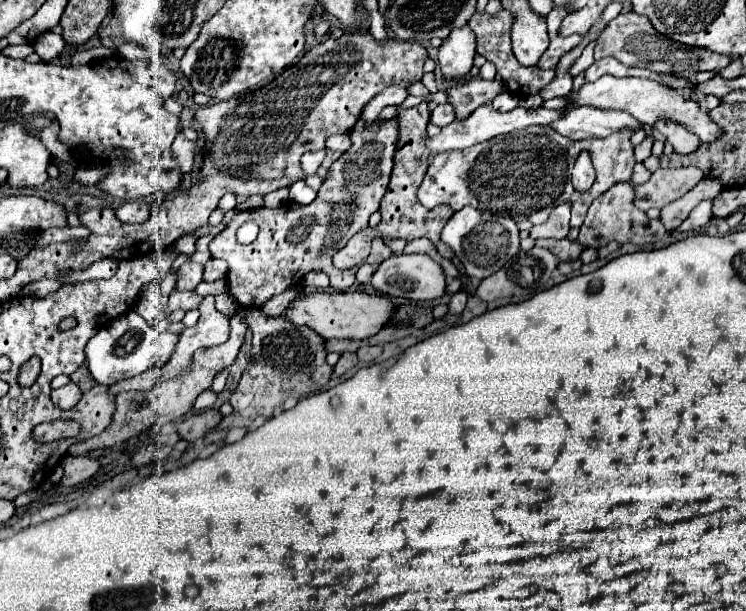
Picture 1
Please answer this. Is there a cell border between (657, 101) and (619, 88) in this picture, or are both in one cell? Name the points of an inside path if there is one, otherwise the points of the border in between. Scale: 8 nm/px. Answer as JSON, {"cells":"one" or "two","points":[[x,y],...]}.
{"cells":"one","points":[[638,101]]}

